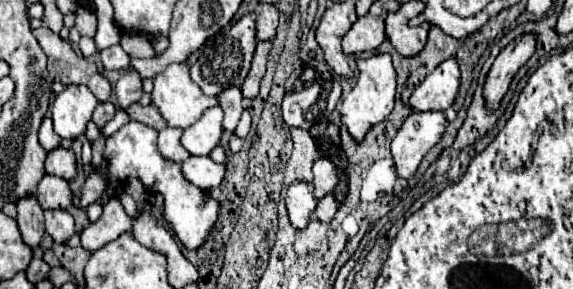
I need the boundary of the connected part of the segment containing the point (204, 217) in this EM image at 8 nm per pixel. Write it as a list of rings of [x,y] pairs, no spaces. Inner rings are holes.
[[[128,122],[114,136],[110,136],[106,140],[104,156],[106,156],[106,162],[110,160],[110,168],[104,166],[104,168],[94,168],[94,170],[100,172],[102,176],[106,176],[107,185],[110,182],[123,183],[128,178],[138,178],[146,190],[160,192],[164,198],[162,218],[168,222],[168,226],[172,228],[176,238],[188,250],[198,250],[200,246],[204,246],[214,222],[218,222],[218,214],[220,214],[222,206],[210,194],[206,194],[198,186],[186,182],[180,162],[162,158],[162,154],[158,152],[156,138],[158,138],[158,132],[154,128],[140,124],[140,122]]]

